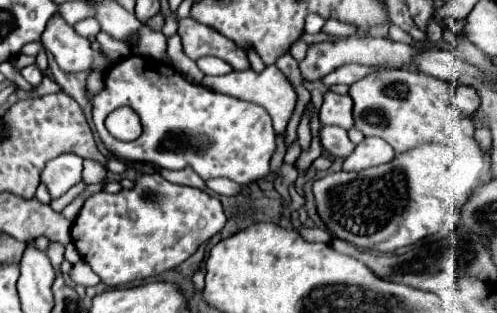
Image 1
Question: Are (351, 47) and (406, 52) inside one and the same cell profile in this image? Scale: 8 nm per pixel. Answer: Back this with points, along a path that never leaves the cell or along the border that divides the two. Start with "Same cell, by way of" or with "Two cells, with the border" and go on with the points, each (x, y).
Same cell, by way of (379, 52)

